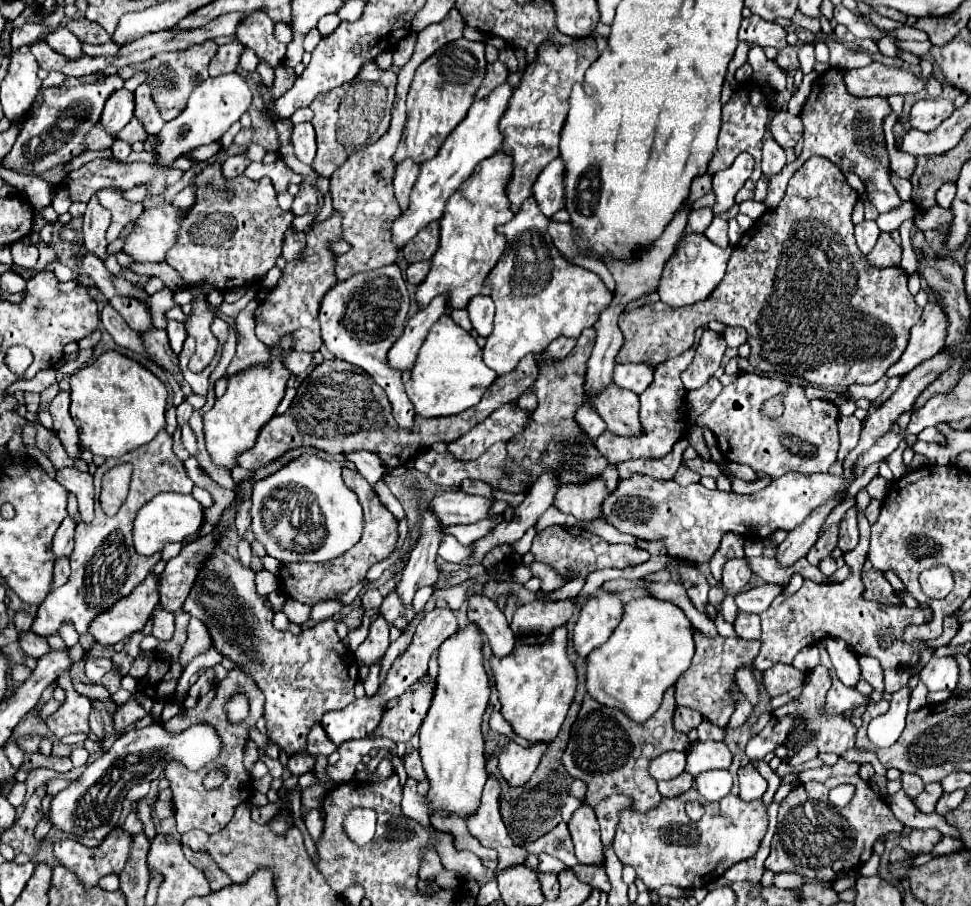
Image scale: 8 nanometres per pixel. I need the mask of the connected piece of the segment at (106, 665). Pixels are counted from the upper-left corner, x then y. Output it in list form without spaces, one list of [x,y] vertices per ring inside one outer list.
[[[87,654],[85,673],[89,679],[100,679],[101,676],[107,673],[110,669],[115,669],[115,664],[111,659],[97,658],[93,655]]]

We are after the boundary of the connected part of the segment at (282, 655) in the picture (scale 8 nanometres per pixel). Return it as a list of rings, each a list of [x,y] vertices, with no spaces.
[[[219,545],[213,547],[211,557],[199,569],[199,575],[193,583],[189,597],[183,603],[183,609],[205,623],[213,649],[217,649],[225,659],[233,661],[237,669],[247,673],[261,693],[265,695],[263,717],[267,723],[267,737],[285,753],[295,755],[303,753],[303,741],[307,741],[307,729],[321,721],[325,711],[337,711],[355,701],[353,687],[359,681],[359,663],[353,659],[353,653],[343,645],[337,635],[337,621],[325,619],[303,631],[303,637],[295,637],[289,631],[277,631],[273,627],[273,611],[265,605],[265,597],[255,591],[255,573],[241,565],[239,559],[227,555]]]

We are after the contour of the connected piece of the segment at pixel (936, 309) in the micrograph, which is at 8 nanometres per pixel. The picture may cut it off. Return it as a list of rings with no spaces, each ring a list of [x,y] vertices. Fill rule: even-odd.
[[[931,299],[919,319],[919,323],[911,329],[909,345],[899,357],[895,365],[889,367],[887,377],[903,377],[923,361],[935,357],[943,349],[947,331],[947,317],[937,299]]]

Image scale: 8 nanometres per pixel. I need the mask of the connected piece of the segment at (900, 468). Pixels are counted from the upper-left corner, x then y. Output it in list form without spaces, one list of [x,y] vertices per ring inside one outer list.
[[[901,443],[901,446],[899,446],[899,448],[890,454],[885,460],[896,480],[907,474],[907,467],[902,458],[904,447],[907,447],[907,445],[905,443]]]

